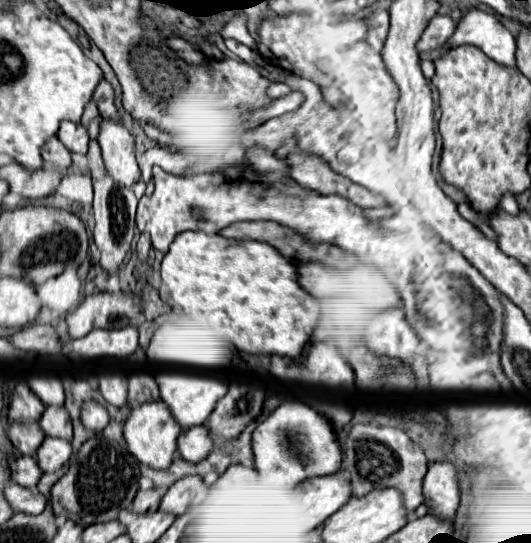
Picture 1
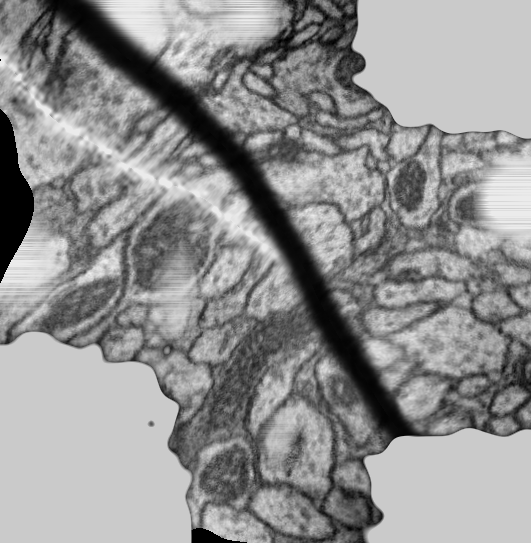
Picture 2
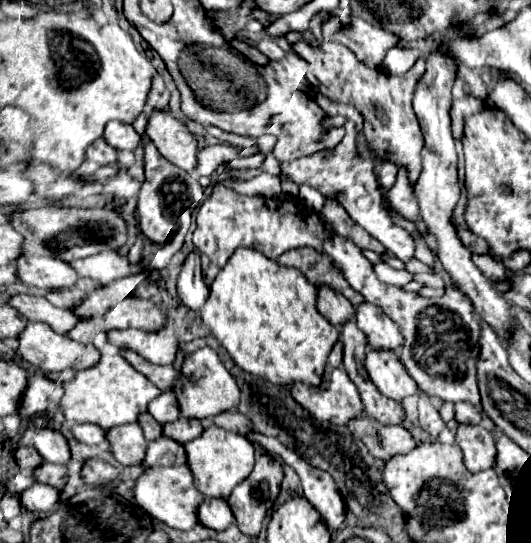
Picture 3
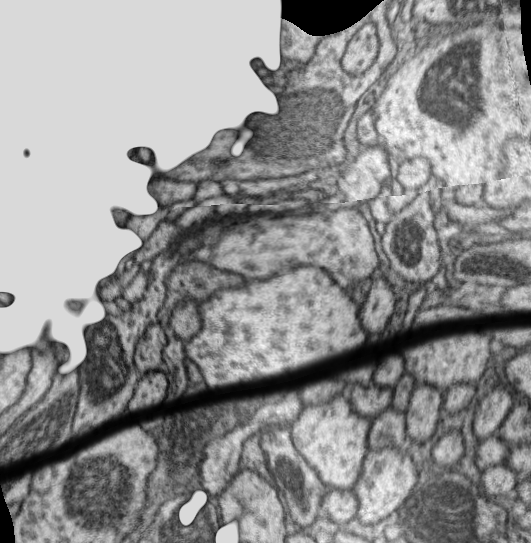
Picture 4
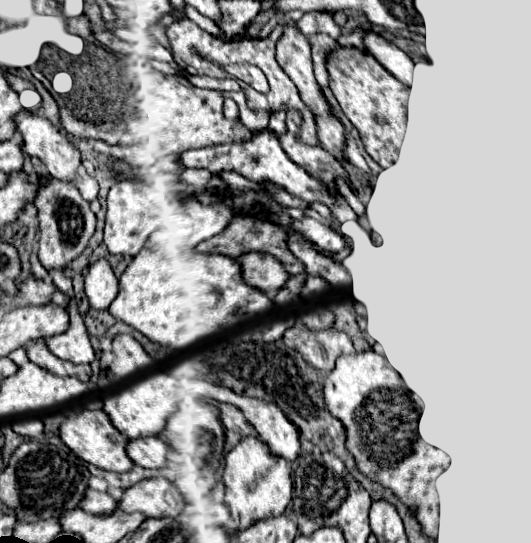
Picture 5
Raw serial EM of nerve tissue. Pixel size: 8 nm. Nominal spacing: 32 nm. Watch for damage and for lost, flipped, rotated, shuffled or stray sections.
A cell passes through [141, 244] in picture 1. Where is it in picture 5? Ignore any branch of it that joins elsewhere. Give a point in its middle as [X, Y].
[100, 286]

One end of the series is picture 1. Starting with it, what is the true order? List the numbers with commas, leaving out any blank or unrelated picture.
1, 2, 3, 4, 5

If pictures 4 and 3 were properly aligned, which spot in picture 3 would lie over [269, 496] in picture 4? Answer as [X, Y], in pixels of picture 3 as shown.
[279, 520]

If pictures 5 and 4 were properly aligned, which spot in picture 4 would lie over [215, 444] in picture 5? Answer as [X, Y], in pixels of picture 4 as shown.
[281, 479]

